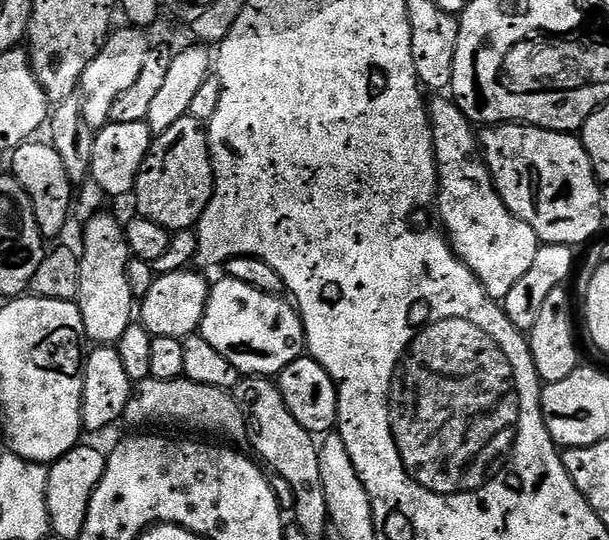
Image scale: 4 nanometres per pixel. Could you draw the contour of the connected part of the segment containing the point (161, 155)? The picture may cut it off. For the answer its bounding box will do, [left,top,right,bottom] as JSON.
[134,115,214,231]

